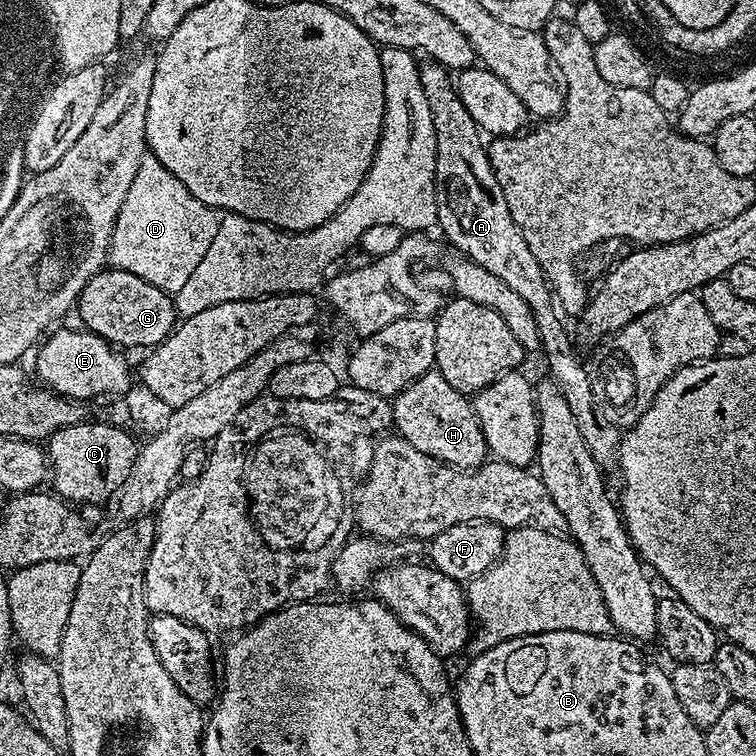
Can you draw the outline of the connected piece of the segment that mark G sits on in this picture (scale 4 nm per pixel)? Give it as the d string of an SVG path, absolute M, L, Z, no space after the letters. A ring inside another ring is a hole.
M111 266L91 276L80 291L78 312L87 331L101 336L117 349L144 348L151 350L165 340L178 323L173 297L158 286L150 286L138 274L124 272Z

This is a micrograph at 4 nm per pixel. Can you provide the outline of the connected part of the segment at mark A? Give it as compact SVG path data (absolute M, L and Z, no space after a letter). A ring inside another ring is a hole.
M424 58L419 61L418 82L422 82L422 94L426 94L436 135L436 222L439 231L444 231L445 238L460 251L457 253L461 257L490 270L494 278L502 278L502 282L506 282L506 286L515 290L526 306L530 306L534 322L538 322L540 348L548 359L551 379L556 381L574 413L574 423L582 434L582 442L586 442L590 450L590 458L594 458L596 465L605 473L615 473L620 466L621 429L610 422L610 418L600 415L596 392L588 379L588 369L576 357L572 340L560 321L561 313L554 303L550 281L545 278L538 258L534 258L528 237L518 230L510 214L510 206L506 206L506 194L502 194L502 186L498 186L485 137L463 106L453 81L449 69L443 68L435 60Z

